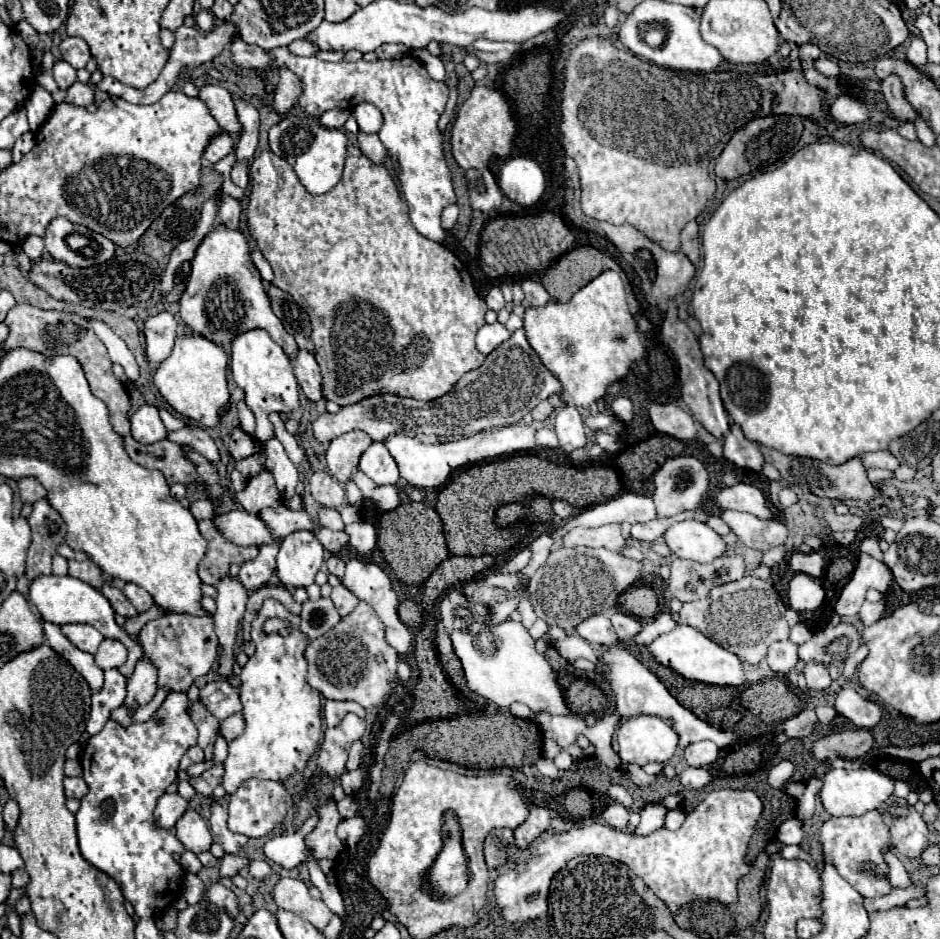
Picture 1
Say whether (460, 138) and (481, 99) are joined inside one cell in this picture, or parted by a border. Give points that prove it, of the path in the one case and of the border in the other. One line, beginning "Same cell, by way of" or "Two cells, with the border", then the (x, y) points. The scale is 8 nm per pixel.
Same cell, by way of (457, 137)

